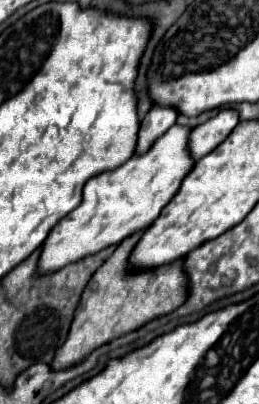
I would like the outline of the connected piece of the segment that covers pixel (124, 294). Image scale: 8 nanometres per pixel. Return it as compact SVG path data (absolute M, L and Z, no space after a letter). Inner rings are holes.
M137 232L131 238L127 238L125 242L121 242L115 248L115 252L105 260L105 264L87 282L87 286L81 294L81 300L77 304L77 310L73 314L69 334L67 334L63 346L59 346L55 350L51 370L65 370L65 368L71 368L71 366L83 362L95 348L109 344L111 340L125 336L125 334L141 328L143 324L173 312L175 308L179 308L185 302L187 276L181 272L183 258L175 260L167 266L155 268L155 270L145 270L145 272L137 272L137 274L127 272L127 258L129 258L133 246L137 244L137 240L141 238L141 234L143 232Z

